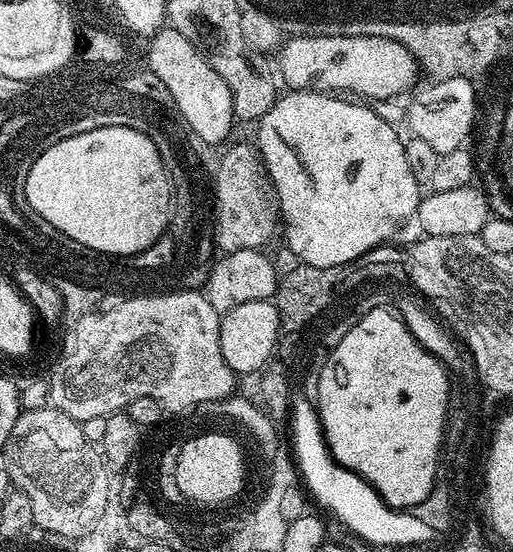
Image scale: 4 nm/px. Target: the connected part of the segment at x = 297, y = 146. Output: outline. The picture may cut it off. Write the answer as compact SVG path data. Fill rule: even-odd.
M285 91L278 96L277 101L271 107L271 111L267 111L267 115L263 115L255 125L255 129L257 129L255 145L261 154L262 161L265 162L265 170L273 180L273 186L277 192L277 204L279 206L279 217L283 222L283 233L285 229L284 244L296 255L298 262L314 265L315 267L345 265L349 261L356 261L369 249L388 242L390 240L389 236L408 217L410 220L416 214L417 205L421 202L423 196L422 186L418 185L415 175L411 175L411 167L407 167L407 155L405 154L405 143L402 134L397 134L398 130L380 118L373 107L365 103L352 105L349 101L352 100L316 91Z

